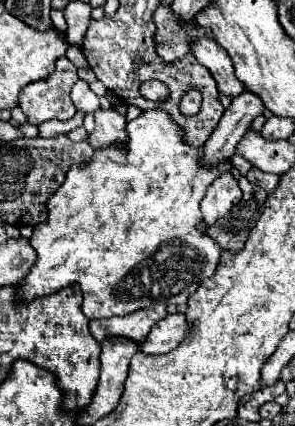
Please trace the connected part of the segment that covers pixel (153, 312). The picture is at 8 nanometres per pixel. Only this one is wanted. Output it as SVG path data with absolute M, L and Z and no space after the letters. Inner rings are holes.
M151 304L138 312L132 312L130 316L114 316L108 320L92 320L90 330L98 342L102 342L106 336L126 336L130 340L136 340L138 344L144 342L150 328L164 316L164 308Z

